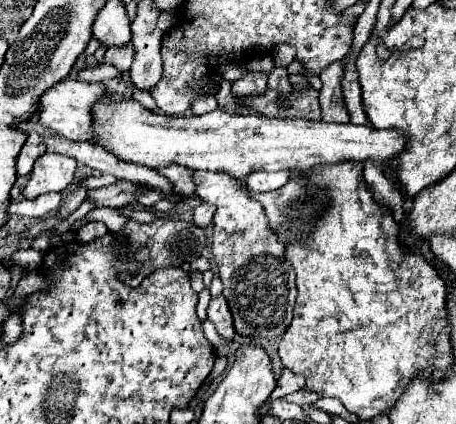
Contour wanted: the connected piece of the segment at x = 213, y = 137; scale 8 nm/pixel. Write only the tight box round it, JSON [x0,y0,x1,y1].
[94,94,404,180]

